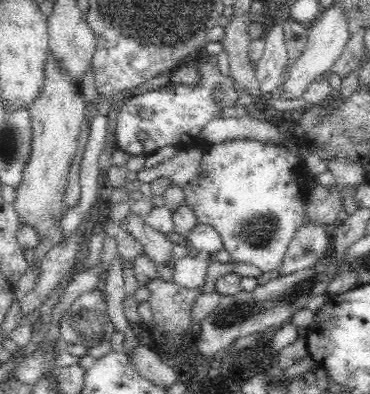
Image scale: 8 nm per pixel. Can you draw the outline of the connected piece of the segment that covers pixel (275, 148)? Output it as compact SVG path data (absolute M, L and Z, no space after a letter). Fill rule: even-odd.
M233 139L211 144L202 156L199 173L182 188L187 203L198 217L198 224L208 224L218 231L232 260L250 263L262 273L268 273L280 268L290 241L306 221L308 177L307 165L286 147L258 140Z

